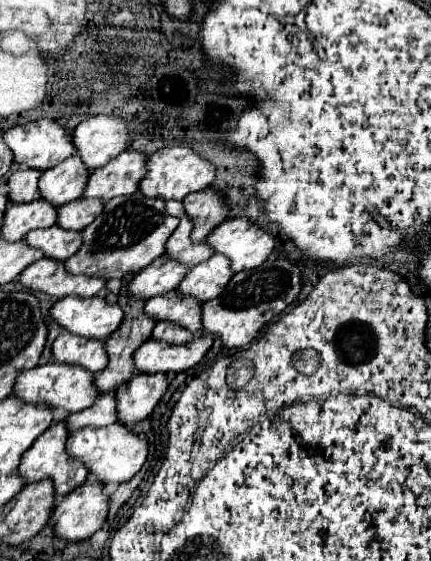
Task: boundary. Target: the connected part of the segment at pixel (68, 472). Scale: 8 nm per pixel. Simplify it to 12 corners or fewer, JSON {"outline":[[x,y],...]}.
{"outline":[[63,422],[23,454],[23,484],[51,480],[55,496],[85,482],[87,470],[65,454]]}

